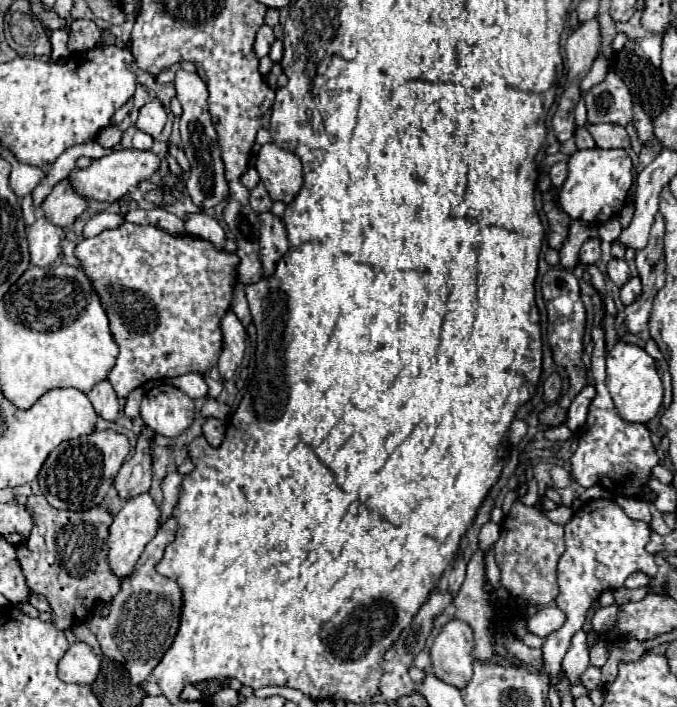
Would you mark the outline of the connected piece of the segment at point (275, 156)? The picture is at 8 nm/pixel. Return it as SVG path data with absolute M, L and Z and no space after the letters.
M275 143L261 147L255 169L273 201L291 203L303 187L303 169L299 157L277 147Z

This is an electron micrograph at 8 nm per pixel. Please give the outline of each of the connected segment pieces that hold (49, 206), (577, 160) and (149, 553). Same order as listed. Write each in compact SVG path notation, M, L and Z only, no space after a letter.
M65 179L57 183L53 191L45 197L45 201L41 203L41 211L45 219L49 219L49 223L57 227L69 227L85 211L85 203L87 201L79 197Z
M583 149L569 159L569 175L561 185L561 209L571 219L581 219L591 225L601 225L615 217L633 185L633 163L625 149Z
M169 517L169 521L157 531L157 535L137 559L131 575L123 579L121 591L111 601L109 615L85 619L85 625L89 623L89 631L97 637L103 655L121 663L129 671L133 685L139 685L151 675L153 667L163 659L165 651L173 643L173 637L179 627L179 615L183 605L181 589L175 581L155 571L155 565L161 561L165 547L175 539L175 533L177 523L173 517Z

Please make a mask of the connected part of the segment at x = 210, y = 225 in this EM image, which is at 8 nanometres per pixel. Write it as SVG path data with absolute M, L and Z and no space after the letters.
M199 211L199 213L187 213L187 217L185 217L185 231L201 235L203 239L209 239L217 247L225 245L225 231L217 223L217 219L209 217L203 211Z

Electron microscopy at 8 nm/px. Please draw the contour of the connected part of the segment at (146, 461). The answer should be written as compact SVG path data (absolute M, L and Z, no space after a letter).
M143 431L137 445L135 445L135 455L123 463L113 485L115 485L117 495L121 499L131 499L135 495L149 491L151 479L153 479L151 455L149 455L147 433Z

